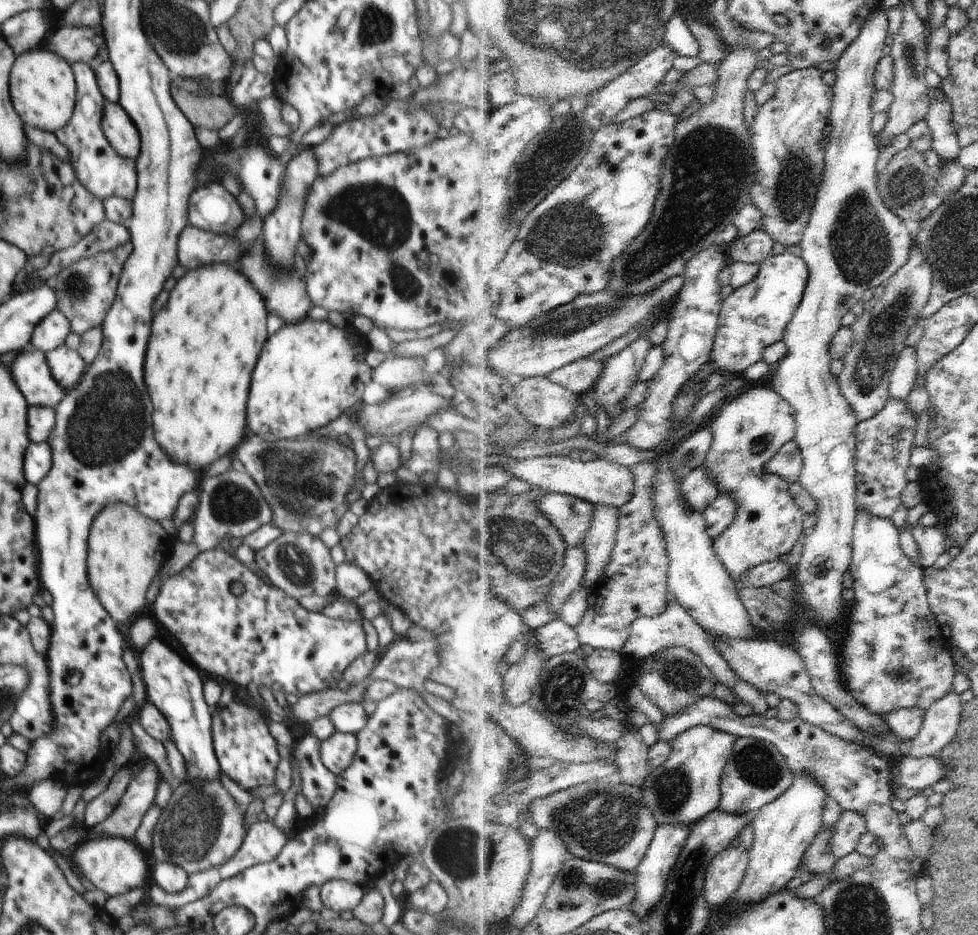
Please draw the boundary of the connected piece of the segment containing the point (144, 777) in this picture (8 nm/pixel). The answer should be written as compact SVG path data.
M153 760L148 761L142 771L132 778L112 814L89 831L101 837L117 836L132 841L142 817L152 806L160 781L156 764Z

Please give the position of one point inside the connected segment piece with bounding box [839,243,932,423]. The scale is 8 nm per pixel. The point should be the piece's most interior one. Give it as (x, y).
(881, 335)

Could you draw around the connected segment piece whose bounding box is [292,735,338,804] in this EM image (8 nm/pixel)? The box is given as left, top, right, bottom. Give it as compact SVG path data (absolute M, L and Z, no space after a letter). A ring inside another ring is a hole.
M314 735L302 738L292 749L302 778L302 794L317 804L330 802L338 788L337 776L322 764L320 749L321 740Z

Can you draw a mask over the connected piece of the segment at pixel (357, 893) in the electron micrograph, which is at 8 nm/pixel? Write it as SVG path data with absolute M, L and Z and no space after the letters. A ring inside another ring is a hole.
M334 879L321 886L320 896L326 908L341 913L356 908L364 896L364 891L357 884L344 879Z

